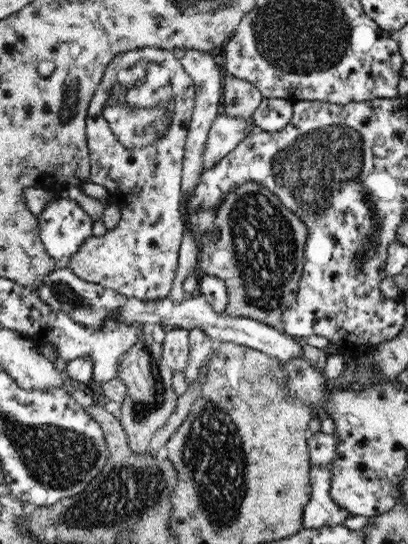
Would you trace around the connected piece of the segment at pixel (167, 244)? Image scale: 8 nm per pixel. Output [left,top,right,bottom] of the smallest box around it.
[68,48,196,300]

